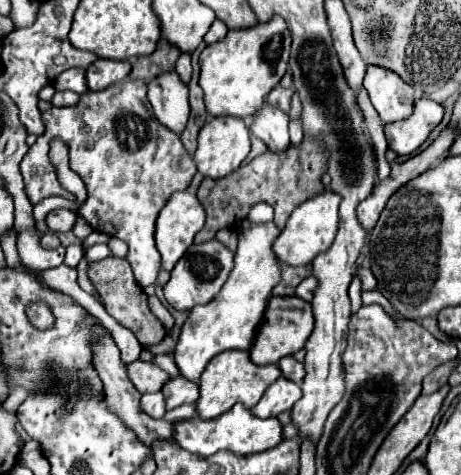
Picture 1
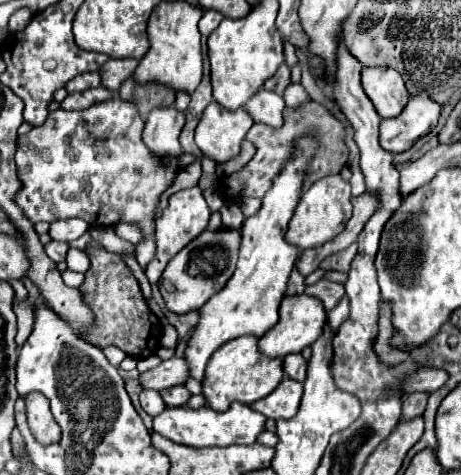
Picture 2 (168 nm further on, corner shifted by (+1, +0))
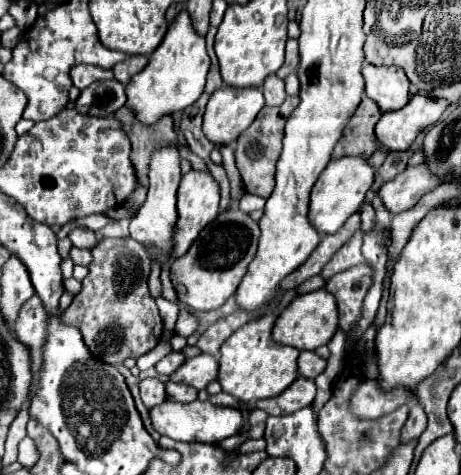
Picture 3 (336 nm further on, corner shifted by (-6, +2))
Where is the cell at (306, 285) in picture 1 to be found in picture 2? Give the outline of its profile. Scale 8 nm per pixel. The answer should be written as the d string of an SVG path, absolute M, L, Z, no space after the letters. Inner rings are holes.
M319 280L319 282L311 284L311 286L307 286L307 288L305 288L305 294L319 298L319 300L323 302L325 310L329 312L329 310L333 310L333 308L339 304L339 300L341 300L343 294L345 294L345 288L343 288L343 284L337 284L337 282Z

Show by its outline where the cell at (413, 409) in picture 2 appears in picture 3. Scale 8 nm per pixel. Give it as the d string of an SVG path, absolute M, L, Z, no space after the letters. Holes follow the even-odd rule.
M414 404L410 408L410 416L402 428L402 442L408 442L412 438L418 438L426 428L426 412L420 408L420 404Z

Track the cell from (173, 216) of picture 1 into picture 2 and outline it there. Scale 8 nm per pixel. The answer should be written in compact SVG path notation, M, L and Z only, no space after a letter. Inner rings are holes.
M199 186L187 188L187 190L179 190L169 198L169 206L163 210L163 214L159 216L159 220L155 222L155 258L145 266L145 276L149 278L151 284L157 284L157 280L161 278L165 266L169 264L169 260L189 242L193 240L197 234L201 234L207 228L209 222L209 206L203 198L203 192Z

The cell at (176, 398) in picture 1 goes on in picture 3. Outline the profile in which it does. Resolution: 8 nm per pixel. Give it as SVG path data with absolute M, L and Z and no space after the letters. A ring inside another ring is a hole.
M166 382L166 394L170 400L176 402L194 402L198 398L198 390L186 384L176 384L176 382Z

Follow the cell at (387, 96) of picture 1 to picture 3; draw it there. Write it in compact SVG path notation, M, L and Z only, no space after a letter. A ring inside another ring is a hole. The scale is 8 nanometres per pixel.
M366 64L362 68L364 80L366 80L366 94L372 98L382 112L400 110L410 100L410 80L406 78L402 68L390 66L390 68L378 68L372 64Z

